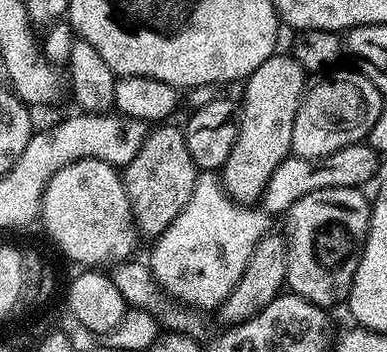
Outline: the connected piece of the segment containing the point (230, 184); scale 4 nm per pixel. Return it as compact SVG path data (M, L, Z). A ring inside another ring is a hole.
M276 53L269 56L252 75L247 76L245 80L247 88L243 91L243 99L241 98L237 141L233 145L233 153L229 153L229 161L225 161L225 165L221 168L223 188L236 203L258 204L263 198L265 185L269 185L269 177L273 177L273 169L277 169L277 165L281 165L281 161L285 161L288 155L292 154L293 121L297 117L297 109L303 100L305 90L303 78L305 78L303 66L291 53L287 55Z

